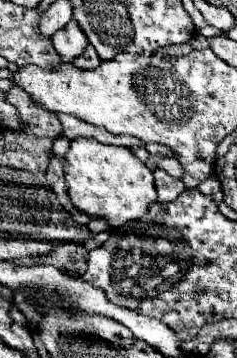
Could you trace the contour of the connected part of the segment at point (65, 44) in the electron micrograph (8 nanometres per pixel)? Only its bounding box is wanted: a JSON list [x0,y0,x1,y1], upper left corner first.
[52,20,88,62]

